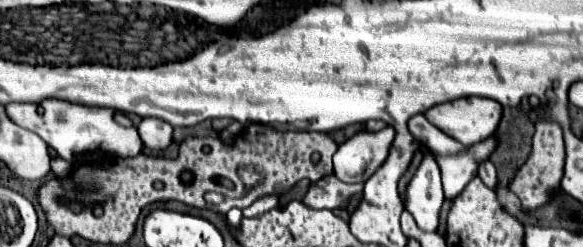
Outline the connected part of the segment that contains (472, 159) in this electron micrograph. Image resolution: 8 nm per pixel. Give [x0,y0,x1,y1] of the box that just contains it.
[436,137,496,199]

